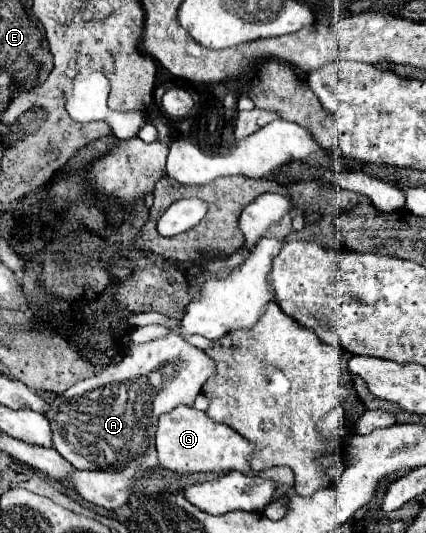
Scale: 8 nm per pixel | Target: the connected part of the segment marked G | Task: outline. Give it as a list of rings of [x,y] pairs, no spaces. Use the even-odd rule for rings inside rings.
[[[176,406],[174,410],[158,418],[156,428],[156,448],[160,466],[186,474],[186,472],[250,472],[248,458],[254,452],[254,446],[244,440],[238,432],[226,424],[208,420],[206,412],[200,412],[190,406]]]

